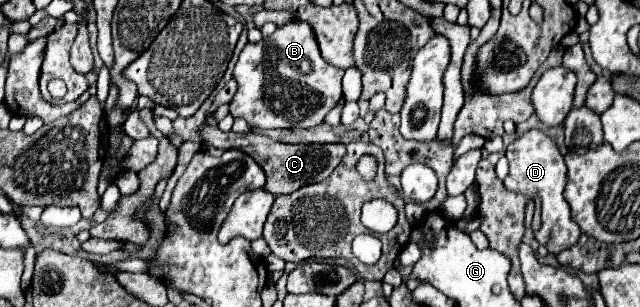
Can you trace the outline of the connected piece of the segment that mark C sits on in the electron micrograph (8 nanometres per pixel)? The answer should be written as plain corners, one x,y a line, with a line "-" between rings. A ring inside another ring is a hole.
205,124
201,128
201,138
203,138
203,144
211,144
215,148
221,148
221,150
237,148
237,150
249,154
265,170
265,174
267,174
265,188
273,196
291,194
305,184
323,182
337,168
337,164
341,162
341,158
345,154
345,144
341,144
341,142
337,142
337,144
283,144
283,142
275,142
267,136
255,134
255,132
247,132
247,134
221,132
217,126
209,126
209,124

